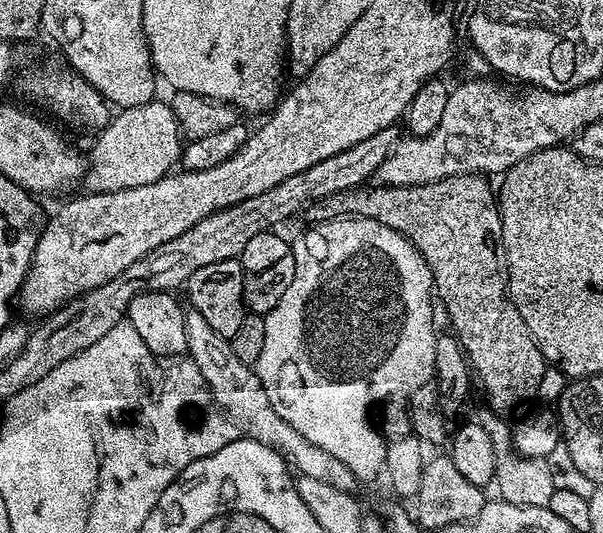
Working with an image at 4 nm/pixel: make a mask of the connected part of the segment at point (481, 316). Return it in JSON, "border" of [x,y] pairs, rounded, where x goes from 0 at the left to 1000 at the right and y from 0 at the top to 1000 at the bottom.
{"border":[[[753,326],[697,349],[604,345],[514,381],[506,400],[516,420],[587,405],[630,417],[638,420],[638,428],[652,428],[660,439],[673,443],[695,467],[697,480],[715,505],[720,550],[726,565],[728,559],[735,565],[748,595],[746,617],[774,662],[786,715],[808,745],[806,760],[823,773],[836,773],[877,752],[892,735],[900,700],[910,694],[910,687],[902,679],[900,662],[891,653],[871,600],[864,600],[864,585],[857,585],[841,542],[841,475],[834,463],[828,383],[823,358],[818,349],[814,356],[808,341],[813,340],[798,326]]]}

